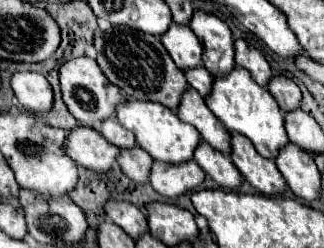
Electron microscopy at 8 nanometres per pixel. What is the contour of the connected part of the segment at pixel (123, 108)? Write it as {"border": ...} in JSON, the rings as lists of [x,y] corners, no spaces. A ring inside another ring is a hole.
{"border":[[[124,101],[116,107],[116,119],[120,121],[120,125],[134,133],[136,143],[142,145],[142,149],[146,149],[154,159],[164,163],[190,161],[200,143],[200,135],[194,127],[180,121],[174,111],[154,101]]]}

